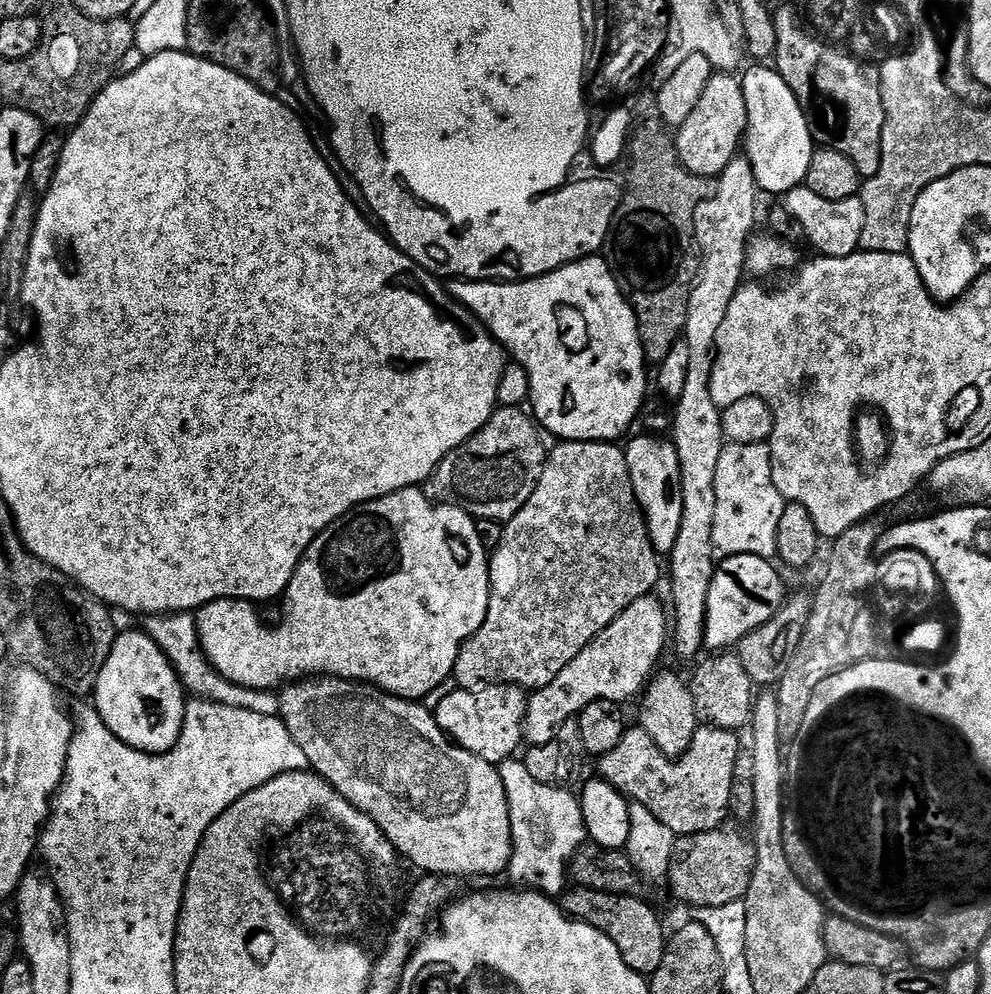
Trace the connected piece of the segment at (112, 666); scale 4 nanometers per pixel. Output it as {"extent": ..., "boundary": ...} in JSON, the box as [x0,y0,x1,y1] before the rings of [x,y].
{"extent":[94,630,186,752],"boundary":[[[143,630],[136,632],[121,631],[114,646],[106,658],[106,666],[98,673],[98,682],[94,693],[94,707],[104,719],[106,727],[126,746],[139,752],[169,752],[178,742],[184,728],[184,706],[186,693],[176,672],[170,666],[166,654],[153,642]]]}

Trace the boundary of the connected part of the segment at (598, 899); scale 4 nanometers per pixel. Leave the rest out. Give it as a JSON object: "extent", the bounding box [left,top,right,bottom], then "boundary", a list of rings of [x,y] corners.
{"extent":[559,886,666,978],"boundary":[[[572,886],[559,897],[560,909],[571,920],[582,920],[584,923],[597,928],[614,946],[618,946],[618,954],[642,977],[651,978],[662,966],[662,954],[666,943],[666,931],[660,916],[644,900],[639,900],[639,895],[623,896],[622,894],[610,894],[599,892],[593,888]]]}

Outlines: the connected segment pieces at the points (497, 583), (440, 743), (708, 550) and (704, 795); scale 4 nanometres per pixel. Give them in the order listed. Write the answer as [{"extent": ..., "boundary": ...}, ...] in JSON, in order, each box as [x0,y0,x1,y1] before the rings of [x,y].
[{"extent":[454,440,661,690],"boundary":[[[565,440],[547,453],[534,494],[504,524],[502,542],[490,556],[490,606],[486,622],[464,643],[454,680],[464,690],[497,684],[535,690],[545,688],[602,630],[638,598],[649,595],[660,580],[661,557],[650,542],[648,527],[636,501],[624,448],[616,442]]]},{"extent":[279,676,512,876],"boundary":[[[318,676],[297,680],[285,687],[279,693],[280,719],[284,721],[294,742],[302,746],[303,752],[308,759],[308,768],[328,781],[353,804],[359,812],[364,812],[374,823],[380,827],[382,834],[396,848],[401,857],[404,856],[419,871],[433,876],[496,876],[507,873],[508,863],[512,857],[512,827],[510,826],[510,806],[506,798],[506,786],[502,786],[502,778],[497,765],[486,762],[474,754],[470,754],[465,748],[451,741],[445,736],[438,726],[433,709],[423,708],[423,703],[415,700],[404,700],[401,696],[392,696],[383,692],[372,684],[362,684],[359,680],[342,680],[339,676]]]},{"extent":[670,158,757,660],"boundary":[[[737,158],[720,172],[715,192],[697,206],[694,214],[700,272],[690,290],[690,310],[686,310],[683,335],[690,346],[690,366],[685,389],[674,404],[676,413],[672,412],[670,416],[670,439],[678,450],[678,466],[682,470],[682,530],[678,530],[678,542],[674,542],[674,550],[670,553],[670,594],[674,608],[672,647],[686,660],[703,651],[706,600],[718,567],[714,546],[714,514],[718,507],[714,474],[718,474],[718,458],[722,458],[726,441],[721,409],[713,402],[708,386],[712,383],[718,330],[726,318],[726,310],[730,310],[730,302],[734,302],[734,294],[742,287],[743,276],[746,276],[748,242],[757,231],[756,196],[754,170],[746,158]]]},{"extent":[599,726,740,838],"boundary":[[[632,726],[627,729],[622,738],[622,742],[618,742],[618,746],[614,746],[614,750],[610,750],[610,754],[599,757],[600,772],[599,779],[610,782],[615,788],[619,788],[629,801],[646,806],[646,810],[650,810],[650,814],[654,814],[654,818],[658,818],[666,826],[670,826],[670,830],[677,838],[689,836],[690,834],[702,834],[709,832],[715,828],[721,827],[725,823],[724,819],[729,819],[730,816],[730,782],[734,780],[734,762],[738,762],[738,750],[740,749],[740,737],[737,733],[730,730],[722,730],[721,728],[709,728],[701,726],[697,728],[694,734],[694,742],[690,742],[690,750],[686,750],[686,754],[678,757],[670,757],[662,754],[662,750],[658,750],[658,746],[654,746],[654,738],[650,738],[650,734],[646,734],[646,730],[639,726]]]}]

